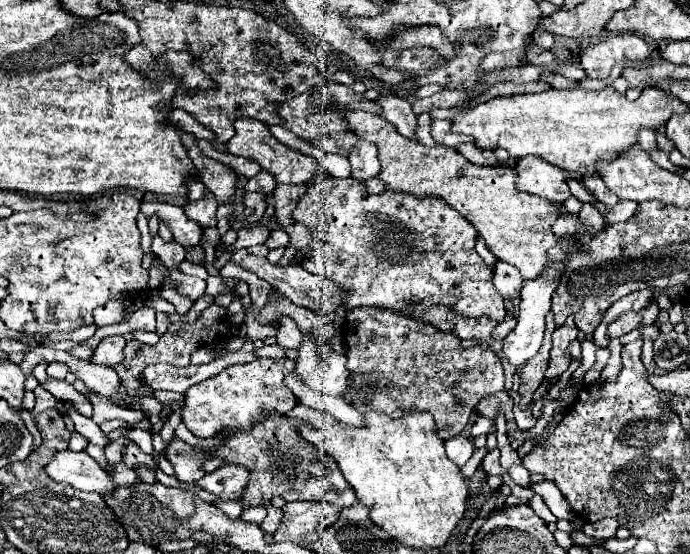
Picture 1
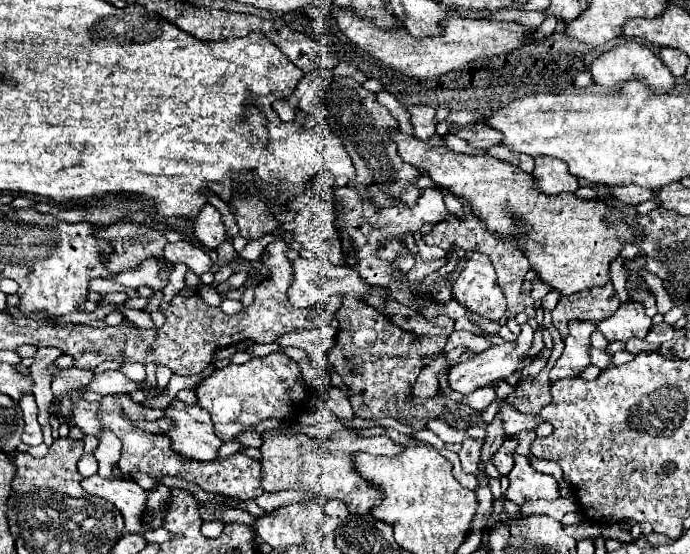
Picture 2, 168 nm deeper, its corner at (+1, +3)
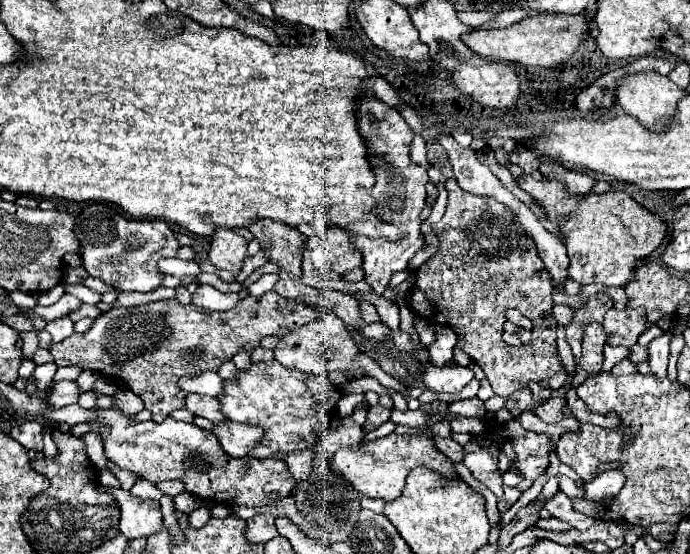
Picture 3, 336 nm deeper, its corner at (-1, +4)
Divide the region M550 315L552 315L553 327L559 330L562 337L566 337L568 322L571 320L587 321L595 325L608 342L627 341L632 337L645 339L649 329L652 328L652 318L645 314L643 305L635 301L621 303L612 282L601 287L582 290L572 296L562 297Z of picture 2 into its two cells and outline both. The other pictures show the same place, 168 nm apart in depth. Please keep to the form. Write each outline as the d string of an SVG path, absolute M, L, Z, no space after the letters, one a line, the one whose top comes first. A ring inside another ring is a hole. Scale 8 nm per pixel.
M610 282L601 287L562 297L550 315L553 327L559 330L562 337L566 337L569 321L587 321L598 326L601 321L613 316L621 304L615 287Z
M635 301L623 302L613 316L596 326L608 342L627 341L632 337L645 339L650 328L652 318L645 314L643 305Z

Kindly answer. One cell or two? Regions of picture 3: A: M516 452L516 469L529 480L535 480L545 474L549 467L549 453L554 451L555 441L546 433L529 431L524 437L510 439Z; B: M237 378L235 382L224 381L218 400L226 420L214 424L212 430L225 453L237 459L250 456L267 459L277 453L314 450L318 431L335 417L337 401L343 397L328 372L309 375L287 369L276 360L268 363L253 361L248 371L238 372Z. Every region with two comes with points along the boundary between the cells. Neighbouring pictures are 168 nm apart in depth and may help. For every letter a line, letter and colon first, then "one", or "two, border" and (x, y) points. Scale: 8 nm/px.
A: one
B: two, border (226, 420), (259, 425), (263, 429), (262, 439), (250, 451), (250, 455)

